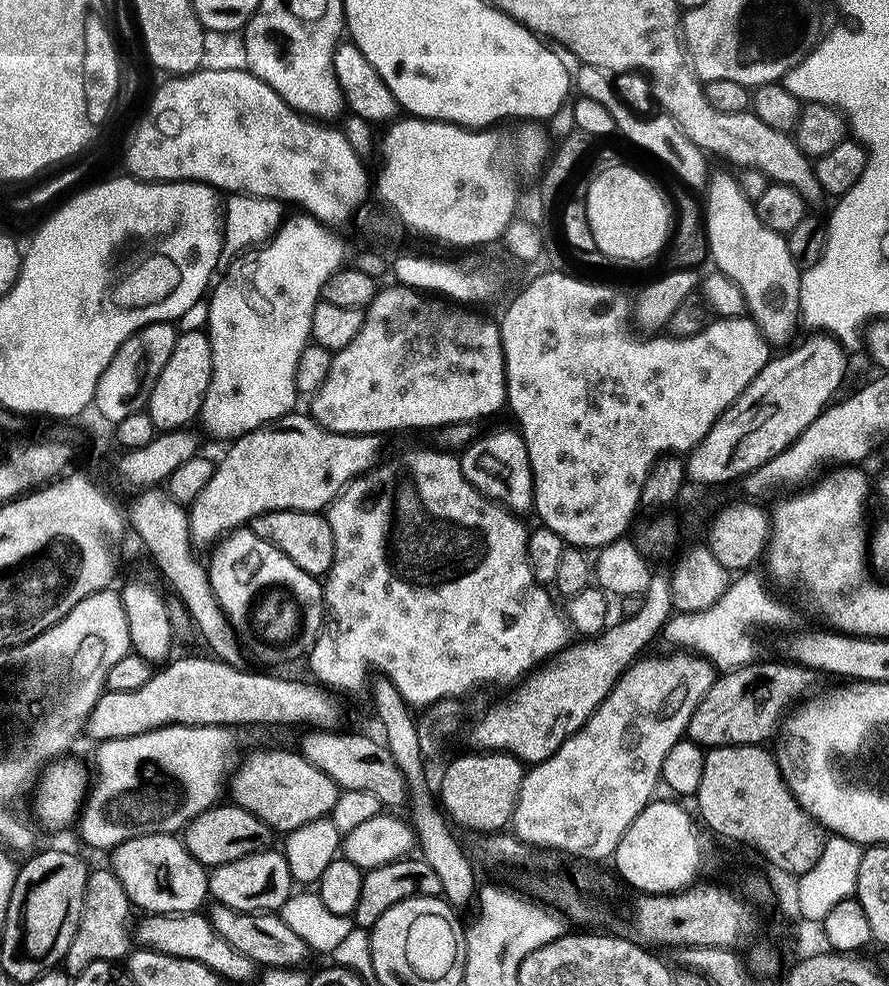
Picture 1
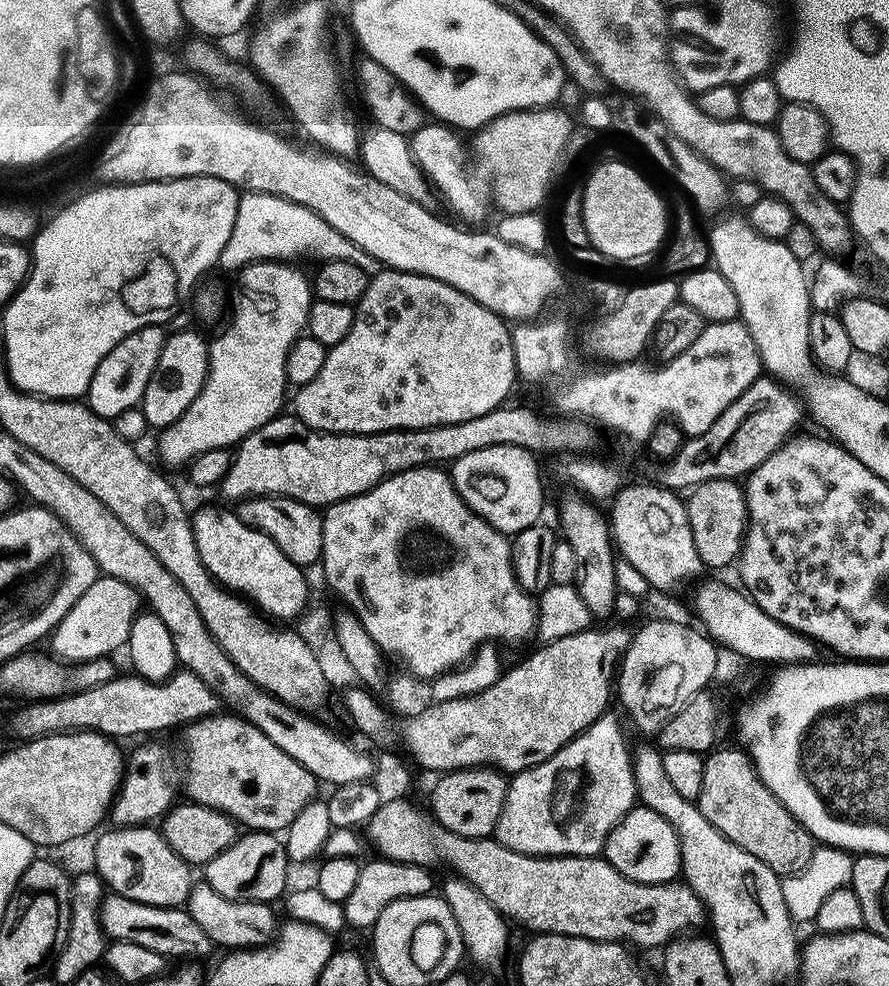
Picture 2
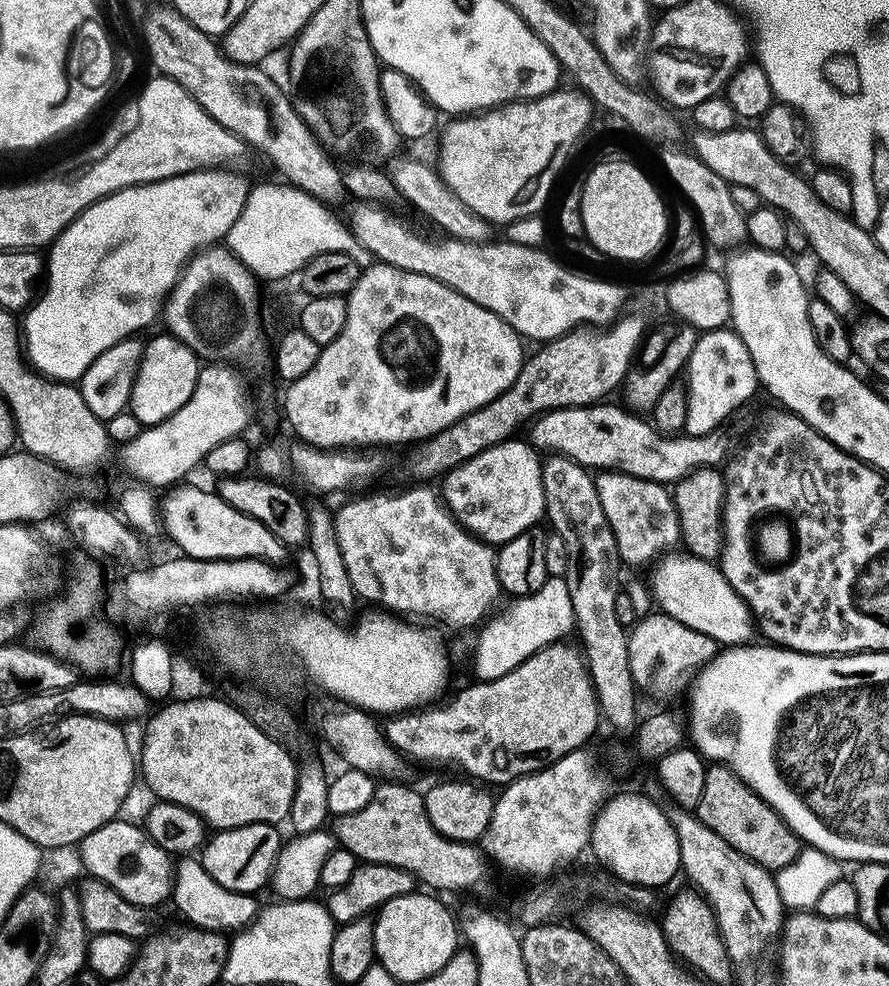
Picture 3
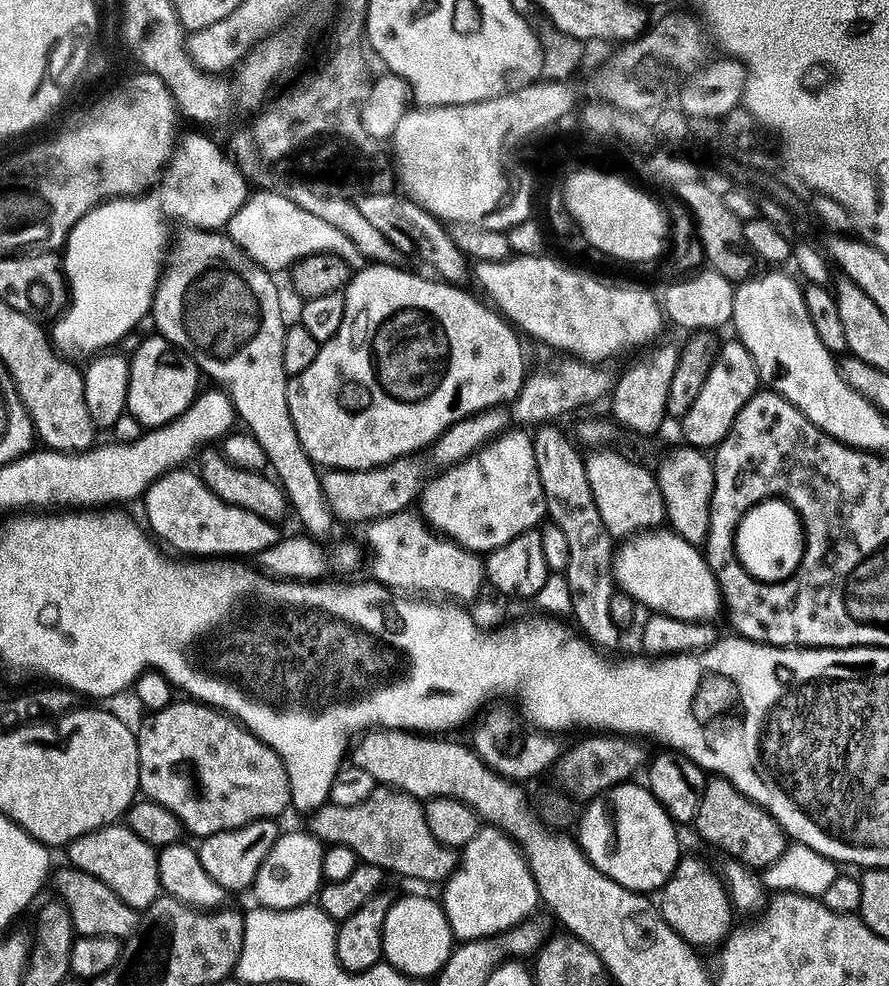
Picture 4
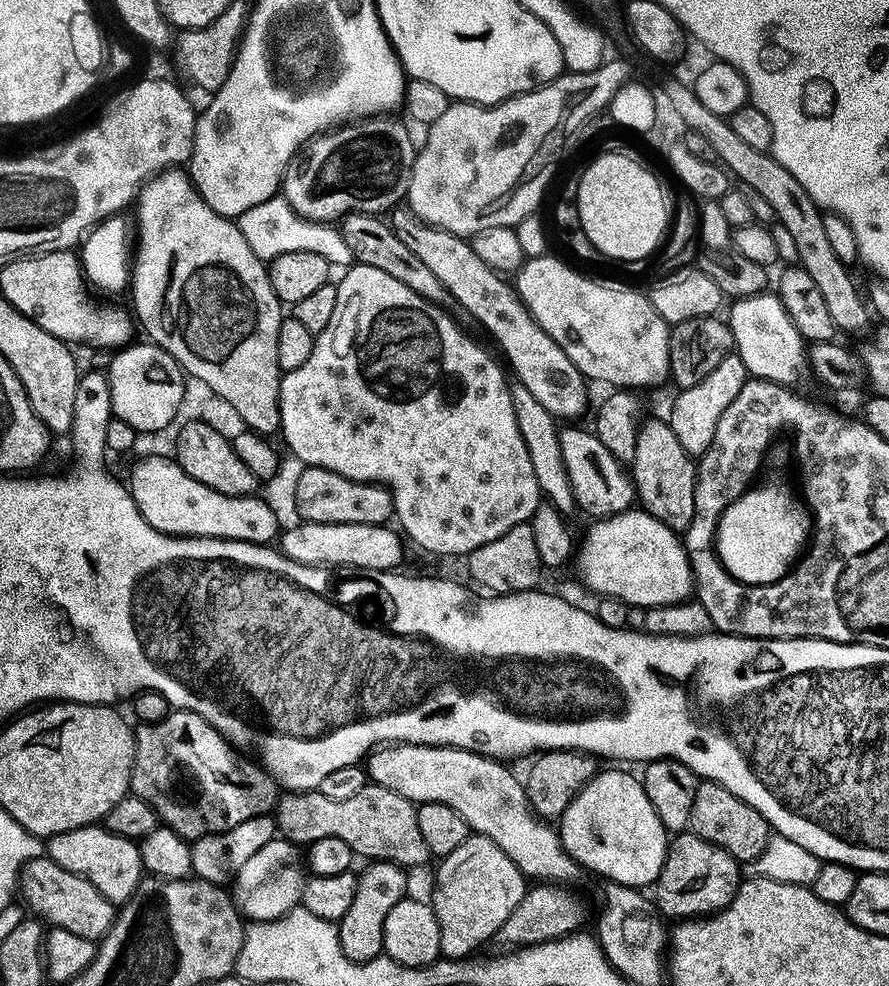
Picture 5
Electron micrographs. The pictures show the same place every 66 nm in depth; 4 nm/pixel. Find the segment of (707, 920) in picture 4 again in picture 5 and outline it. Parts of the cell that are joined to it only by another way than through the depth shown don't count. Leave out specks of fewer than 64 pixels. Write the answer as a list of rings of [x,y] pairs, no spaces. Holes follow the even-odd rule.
[[[680,834],[668,845],[664,869],[654,885],[654,900],[659,911],[669,921],[672,919],[672,922],[683,922],[707,918],[731,906],[741,883],[740,861],[735,860],[726,850],[714,846],[714,842],[706,842],[706,838]]]

